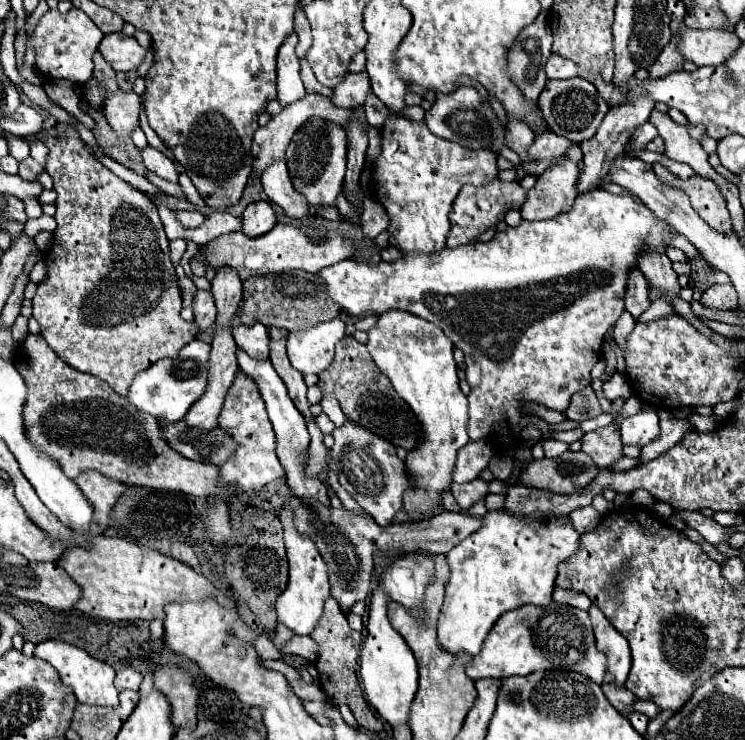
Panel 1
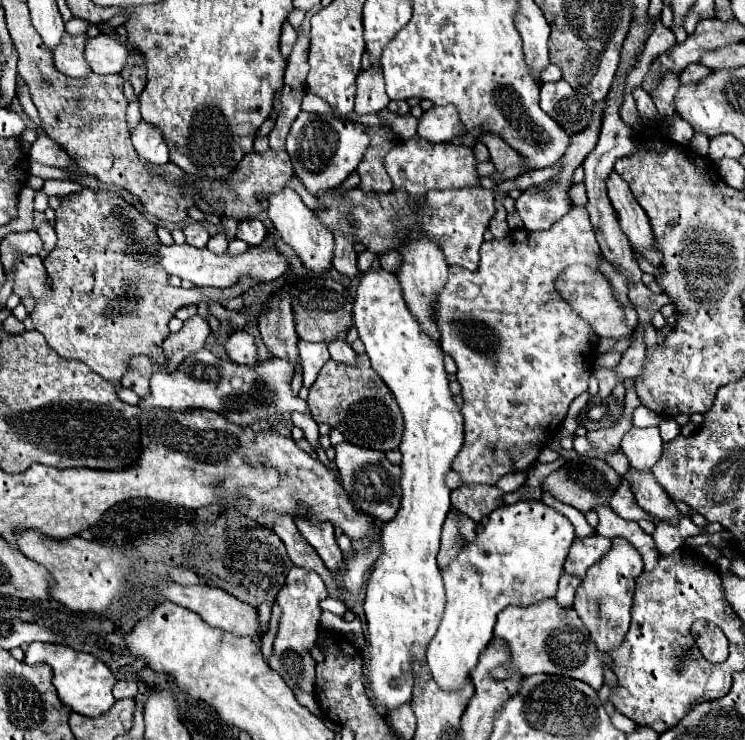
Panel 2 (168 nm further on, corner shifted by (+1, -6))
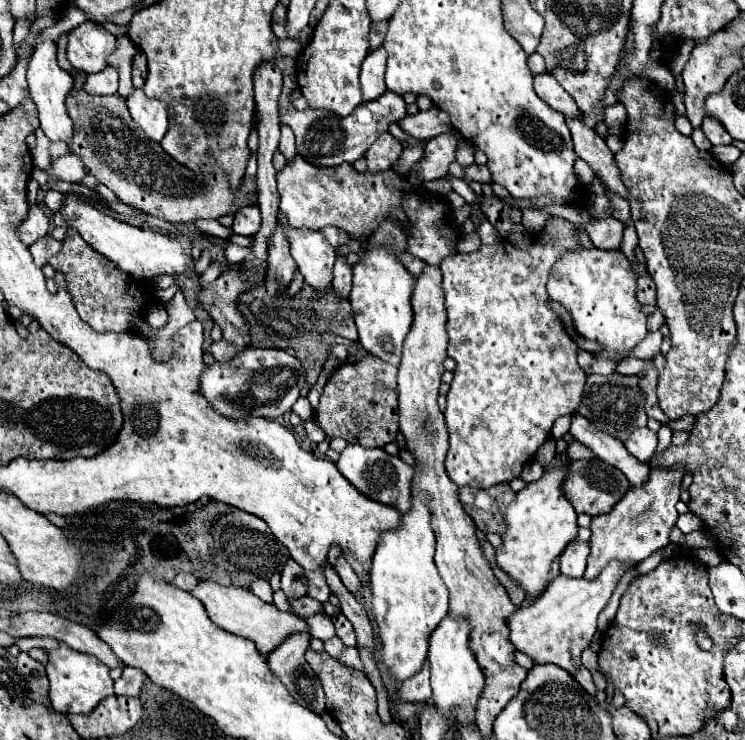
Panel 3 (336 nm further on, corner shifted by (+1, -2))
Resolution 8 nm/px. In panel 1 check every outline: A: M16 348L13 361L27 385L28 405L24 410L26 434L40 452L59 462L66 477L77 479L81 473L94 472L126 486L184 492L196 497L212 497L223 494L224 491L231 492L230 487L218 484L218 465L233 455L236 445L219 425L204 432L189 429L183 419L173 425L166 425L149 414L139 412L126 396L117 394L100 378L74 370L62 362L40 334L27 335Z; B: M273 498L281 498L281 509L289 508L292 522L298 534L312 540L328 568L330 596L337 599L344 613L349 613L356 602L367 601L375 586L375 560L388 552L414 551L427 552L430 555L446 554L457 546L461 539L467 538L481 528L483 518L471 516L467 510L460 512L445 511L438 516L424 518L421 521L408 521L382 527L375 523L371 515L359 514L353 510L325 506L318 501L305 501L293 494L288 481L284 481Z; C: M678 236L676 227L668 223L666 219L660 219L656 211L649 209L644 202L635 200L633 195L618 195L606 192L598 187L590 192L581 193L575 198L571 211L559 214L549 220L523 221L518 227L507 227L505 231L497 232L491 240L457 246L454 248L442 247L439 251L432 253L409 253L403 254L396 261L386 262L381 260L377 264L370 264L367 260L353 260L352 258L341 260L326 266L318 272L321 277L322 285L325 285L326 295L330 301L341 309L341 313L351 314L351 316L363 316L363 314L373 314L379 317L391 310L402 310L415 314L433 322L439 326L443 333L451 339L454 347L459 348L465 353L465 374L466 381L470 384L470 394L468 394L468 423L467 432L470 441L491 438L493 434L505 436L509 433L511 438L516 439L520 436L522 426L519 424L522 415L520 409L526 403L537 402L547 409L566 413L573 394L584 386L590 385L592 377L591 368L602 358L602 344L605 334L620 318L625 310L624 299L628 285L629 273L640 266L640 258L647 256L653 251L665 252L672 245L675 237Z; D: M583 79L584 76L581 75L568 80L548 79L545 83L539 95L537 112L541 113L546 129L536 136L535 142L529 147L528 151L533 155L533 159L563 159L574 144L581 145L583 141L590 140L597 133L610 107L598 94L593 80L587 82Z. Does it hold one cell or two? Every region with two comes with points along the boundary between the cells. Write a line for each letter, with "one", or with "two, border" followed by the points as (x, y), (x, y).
A: two, border (161, 422), (161, 436), (177, 452), (190, 459), (202, 460), (217, 465)
B: one
C: one
D: two, border (546, 129), (566, 137), (574, 143)

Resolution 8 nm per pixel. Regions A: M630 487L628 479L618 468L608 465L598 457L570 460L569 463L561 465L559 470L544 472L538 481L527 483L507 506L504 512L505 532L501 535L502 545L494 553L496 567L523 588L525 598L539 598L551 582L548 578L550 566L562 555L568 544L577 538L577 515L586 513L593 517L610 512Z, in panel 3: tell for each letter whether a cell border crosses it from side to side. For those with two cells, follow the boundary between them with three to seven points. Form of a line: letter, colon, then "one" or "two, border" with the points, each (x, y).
A: two, border (567, 463), (561, 489), (577, 514)

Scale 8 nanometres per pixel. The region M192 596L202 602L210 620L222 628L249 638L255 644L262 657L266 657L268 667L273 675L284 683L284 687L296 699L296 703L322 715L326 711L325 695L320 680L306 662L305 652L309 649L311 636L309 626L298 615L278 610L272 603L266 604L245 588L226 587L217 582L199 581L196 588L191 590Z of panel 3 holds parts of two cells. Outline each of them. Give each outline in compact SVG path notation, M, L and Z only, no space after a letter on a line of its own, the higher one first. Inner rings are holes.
M208 580L199 581L196 588L191 590L191 594L202 602L210 620L216 626L230 632L230 634L252 640L262 657L270 654L272 650L295 632L309 633L309 626L307 626L303 618L295 615L295 613L289 614L289 612L278 610L272 603L266 604L249 589L226 587Z
M295 632L265 657L273 675L277 676L281 683L284 683L284 687L296 699L296 703L302 707L311 708L315 713L322 715L326 711L324 691L318 676L305 659L305 652L309 649L310 639L309 633Z

